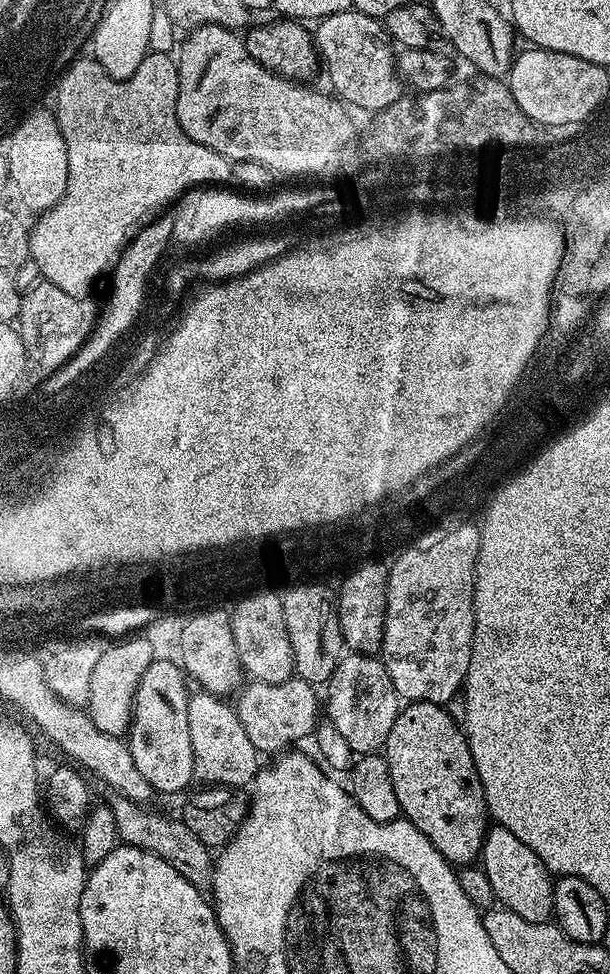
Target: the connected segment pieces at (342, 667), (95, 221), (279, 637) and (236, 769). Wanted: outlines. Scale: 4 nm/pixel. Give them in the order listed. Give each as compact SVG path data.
M345 654L326 685L326 720L346 738L356 754L376 754L383 749L394 718L398 718L402 701L396 695L390 674L376 656Z
M149 51L148 55L138 66L138 70L128 80L114 80L105 72L104 67L96 61L95 58L76 58L68 64L66 71L59 77L60 85L56 88L56 105L54 105L57 113L65 112L68 116L61 115L59 117L60 127L64 130L72 128L72 132L76 137L70 140L70 155L68 158L68 189L66 194L54 205L43 213L31 225L30 235L28 238L28 251L30 257L38 264L38 270L41 277L47 283L58 286L58 290L66 290L66 294L70 294L70 298L78 298L87 301L93 295L94 289L97 287L99 278L102 275L111 273L115 264L118 262L124 248L129 244L130 238L147 225L159 208L167 209L169 205L177 201L185 192L201 186L224 186L232 180L232 164L222 154L218 154L214 150L210 150L210 146L202 146L198 142L194 142L180 128L180 123L176 117L176 99L178 98L178 70L176 69L177 61L172 60L164 52Z
M256 590L244 594L233 608L230 608L228 621L237 646L248 644L246 648L246 672L252 680L266 682L286 682L293 679L294 650L290 650L290 634L286 634L286 618L282 614L282 596L277 592Z
M211 694L189 695L186 718L190 721L190 746L194 750L193 777L208 786L240 788L251 785L258 771L258 753L254 742L242 730L233 705L227 699Z

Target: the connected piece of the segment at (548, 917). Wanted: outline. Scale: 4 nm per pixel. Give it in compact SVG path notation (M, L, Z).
M499 826L489 827L484 835L482 867L486 878L490 878L490 886L494 886L497 901L518 914L518 918L539 924L549 923L553 919L553 873L549 872L538 854L534 854L534 850L530 850L530 846L526 846L526 842L520 841L515 834L510 834L510 830Z

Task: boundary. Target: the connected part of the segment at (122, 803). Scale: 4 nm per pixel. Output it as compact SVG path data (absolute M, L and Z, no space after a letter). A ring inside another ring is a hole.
M119 794L112 797L110 800L112 813L118 825L118 837L123 843L158 854L164 861L170 862L191 884L204 886L209 883L214 862L213 855L181 819L159 816L158 813L151 812L151 807L128 800Z

